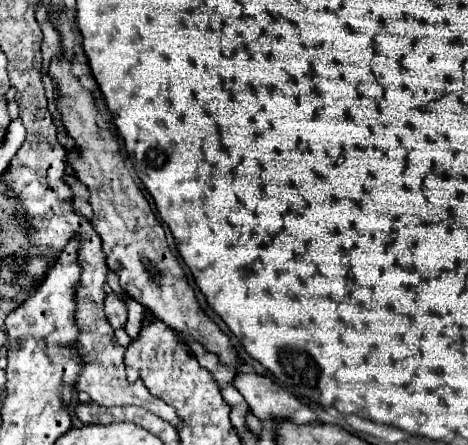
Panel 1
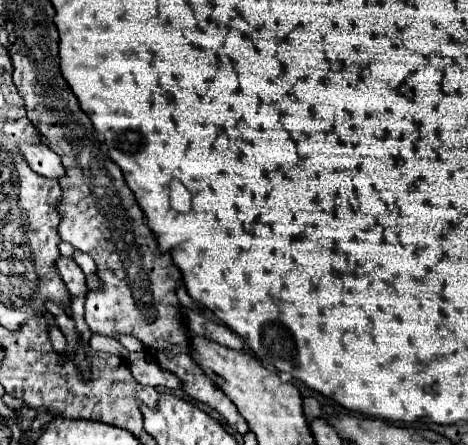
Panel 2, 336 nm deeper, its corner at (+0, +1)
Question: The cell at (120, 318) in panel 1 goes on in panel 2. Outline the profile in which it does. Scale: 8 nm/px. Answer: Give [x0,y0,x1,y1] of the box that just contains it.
[56,255,88,297]

